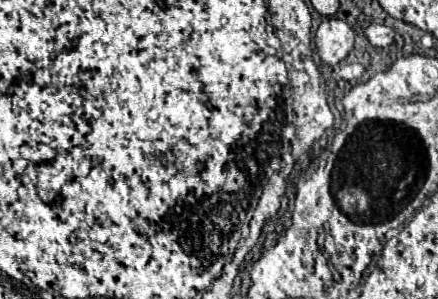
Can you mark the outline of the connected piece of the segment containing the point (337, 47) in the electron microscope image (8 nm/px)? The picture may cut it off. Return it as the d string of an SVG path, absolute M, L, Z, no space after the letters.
M324 19L314 37L320 59L328 65L340 63L354 45L354 31L340 19Z

